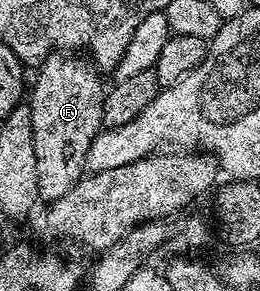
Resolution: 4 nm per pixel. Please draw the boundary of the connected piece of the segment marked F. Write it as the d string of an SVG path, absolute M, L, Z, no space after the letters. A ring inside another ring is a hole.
M54 53L40 64L37 80L32 80L27 106L33 122L33 140L39 177L38 196L52 201L63 197L86 174L85 155L91 141L103 129L103 107L107 92L98 68L77 53Z

